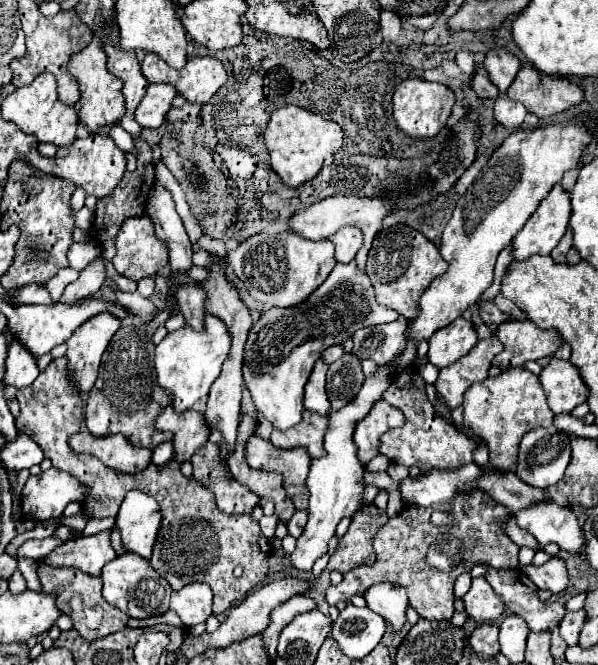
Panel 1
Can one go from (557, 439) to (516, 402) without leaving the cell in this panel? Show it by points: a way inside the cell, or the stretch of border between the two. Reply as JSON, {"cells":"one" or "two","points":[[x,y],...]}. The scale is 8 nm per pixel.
{"cells":"two","points":[[514,470],[518,462],[518,449],[523,436],[531,430],[553,425]]}

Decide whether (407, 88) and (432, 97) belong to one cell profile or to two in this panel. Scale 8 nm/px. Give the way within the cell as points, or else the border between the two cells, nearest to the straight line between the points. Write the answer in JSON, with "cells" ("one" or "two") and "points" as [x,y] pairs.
{"cells":"one","points":[[419,86]]}

